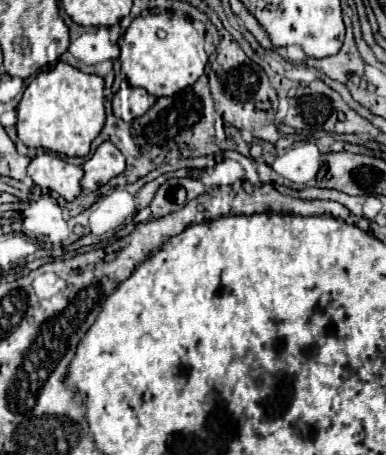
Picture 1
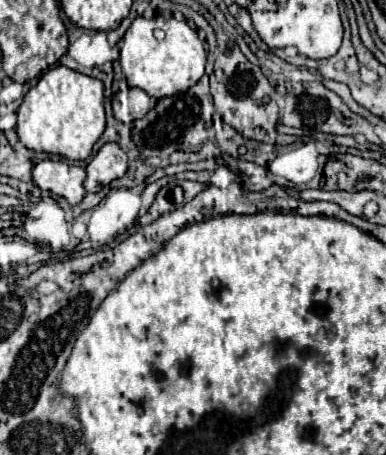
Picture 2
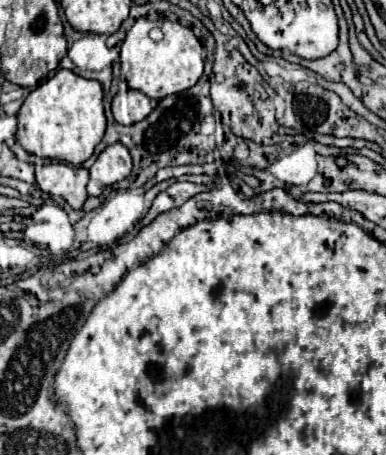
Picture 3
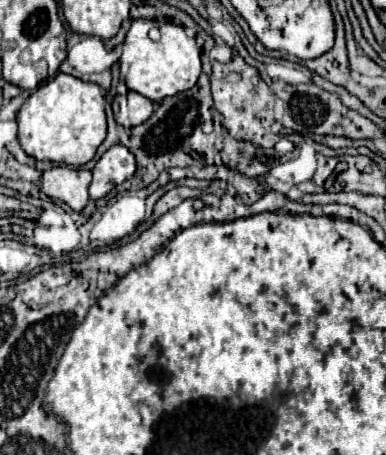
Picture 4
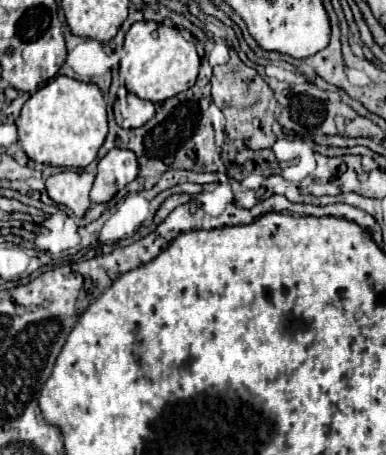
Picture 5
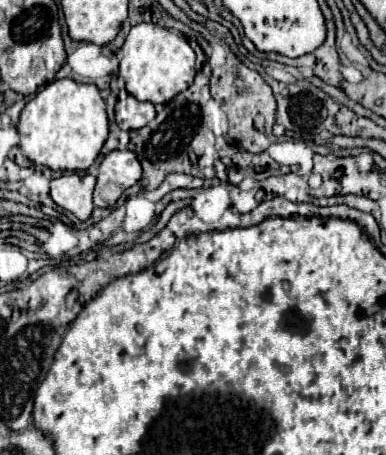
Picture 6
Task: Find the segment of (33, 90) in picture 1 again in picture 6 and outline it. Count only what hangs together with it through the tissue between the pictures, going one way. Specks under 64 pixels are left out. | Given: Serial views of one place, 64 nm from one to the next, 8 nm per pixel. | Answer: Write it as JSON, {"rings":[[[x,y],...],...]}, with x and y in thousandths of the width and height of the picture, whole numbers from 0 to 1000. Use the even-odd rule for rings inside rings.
{"rings":[[[181,171],[140,176],[62,233],[41,281],[57,338],[88,360],[161,378],[228,374],[280,303],[275,224],[244,185],[207,185]]]}

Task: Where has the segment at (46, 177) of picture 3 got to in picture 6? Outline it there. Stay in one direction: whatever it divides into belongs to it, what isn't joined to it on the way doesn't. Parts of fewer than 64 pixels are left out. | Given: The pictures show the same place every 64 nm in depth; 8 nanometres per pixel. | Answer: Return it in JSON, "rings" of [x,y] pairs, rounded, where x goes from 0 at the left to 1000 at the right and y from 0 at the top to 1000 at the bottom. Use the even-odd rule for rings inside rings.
{"rings":[[[192,374],[181,382],[135,396],[130,431],[155,457],[187,466],[207,488],[218,488],[233,479],[244,462],[238,448],[244,409],[249,391],[238,382],[228,382],[223,374]]]}

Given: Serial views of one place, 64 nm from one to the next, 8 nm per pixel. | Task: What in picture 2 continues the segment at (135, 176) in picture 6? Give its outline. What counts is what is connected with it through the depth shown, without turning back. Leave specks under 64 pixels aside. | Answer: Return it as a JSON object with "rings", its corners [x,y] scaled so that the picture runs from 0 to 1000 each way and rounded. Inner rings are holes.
{"rings":[[[269,316],[244,352],[223,365],[228,391],[218,413],[228,422],[254,422],[264,409],[280,409],[290,396],[316,391],[332,374],[332,343],[306,316]]]}

